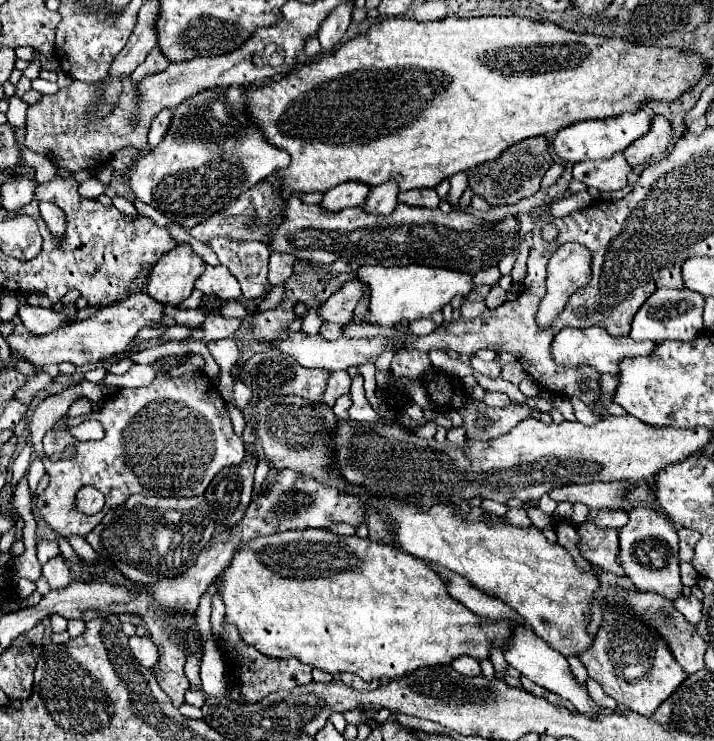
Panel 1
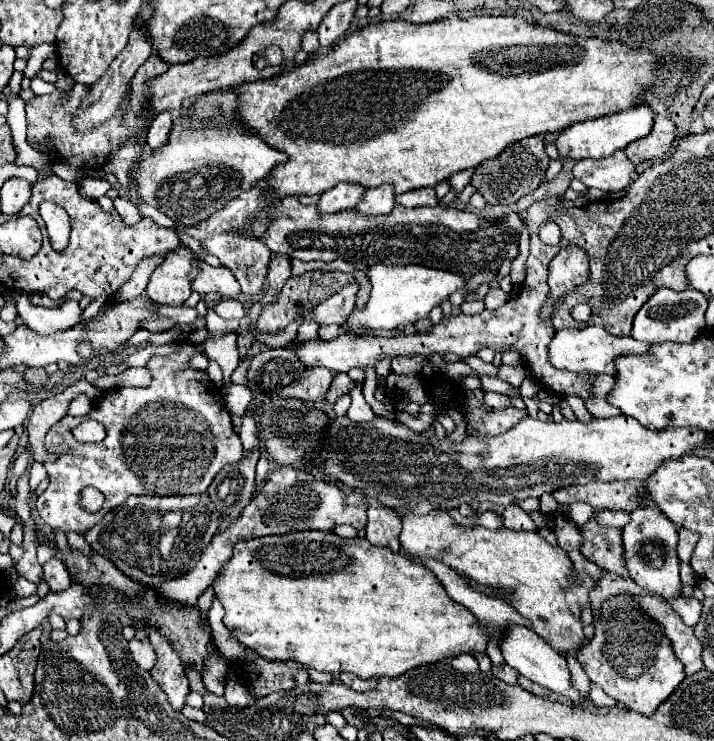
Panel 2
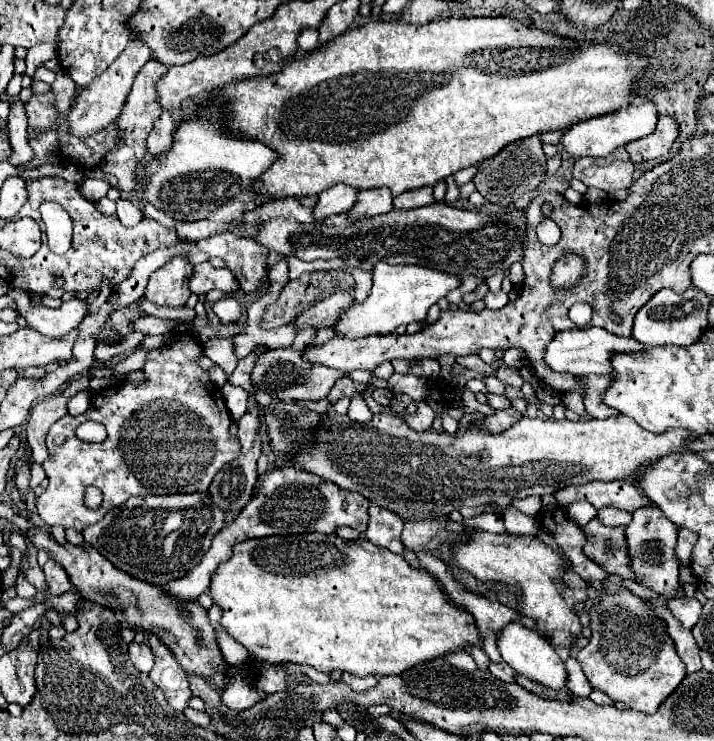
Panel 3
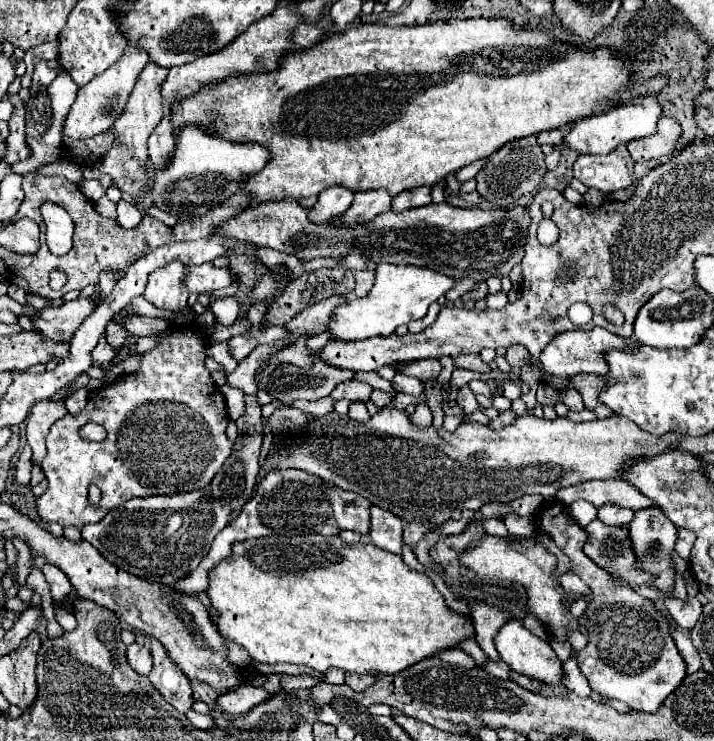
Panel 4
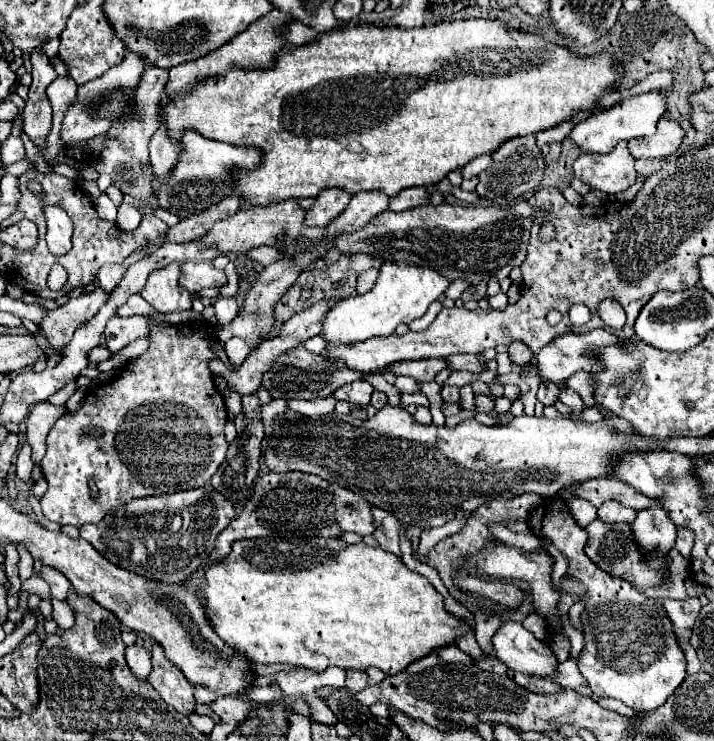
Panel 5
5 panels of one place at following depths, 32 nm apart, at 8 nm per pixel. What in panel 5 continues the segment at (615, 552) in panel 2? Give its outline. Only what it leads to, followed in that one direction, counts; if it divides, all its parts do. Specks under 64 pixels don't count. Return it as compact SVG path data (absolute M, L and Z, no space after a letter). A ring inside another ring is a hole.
M596 518L586 526L586 532L588 532L588 542L586 542L588 558L610 576L622 578L636 588L654 588L666 578L664 570L656 570L648 566L648 558L644 552L640 552L640 546L636 544L630 524L608 524Z

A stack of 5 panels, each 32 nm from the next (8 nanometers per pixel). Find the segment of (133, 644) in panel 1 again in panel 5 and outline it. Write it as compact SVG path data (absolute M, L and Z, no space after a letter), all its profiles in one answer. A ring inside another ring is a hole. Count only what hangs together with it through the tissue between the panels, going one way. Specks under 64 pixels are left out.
M134 644L132 648L128 646L126 648L126 664L128 664L128 668L132 670L134 676L148 678L150 668L152 668L152 664L150 664L150 652L146 648L138 646L138 644Z

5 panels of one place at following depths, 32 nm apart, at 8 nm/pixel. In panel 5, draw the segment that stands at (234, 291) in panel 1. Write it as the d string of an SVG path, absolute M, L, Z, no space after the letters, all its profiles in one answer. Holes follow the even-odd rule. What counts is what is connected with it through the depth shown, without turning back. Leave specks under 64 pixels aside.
M184 262L180 264L180 286L186 288L190 294L200 292L210 286L224 286L226 274L224 270L216 270L212 262Z

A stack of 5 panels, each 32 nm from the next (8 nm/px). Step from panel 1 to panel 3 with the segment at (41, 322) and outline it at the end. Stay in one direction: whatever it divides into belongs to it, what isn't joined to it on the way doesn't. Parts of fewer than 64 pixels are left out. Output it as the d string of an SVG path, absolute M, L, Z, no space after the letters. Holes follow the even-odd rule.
M10 288L10 296L20 308L20 316L24 316L30 324L30 328L38 330L40 334L46 334L50 338L62 338L68 332L76 330L78 324L88 314L86 300L66 300L62 308L46 308L46 306L32 306L30 296L20 288Z

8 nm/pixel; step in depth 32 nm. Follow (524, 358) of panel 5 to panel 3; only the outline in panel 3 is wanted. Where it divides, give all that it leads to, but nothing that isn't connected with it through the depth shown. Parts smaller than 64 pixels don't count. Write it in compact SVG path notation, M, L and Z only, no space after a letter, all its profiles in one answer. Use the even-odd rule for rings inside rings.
M508 348L506 352L504 352L504 362L510 366L510 368L522 368L524 364L526 364L526 354L522 352L522 350L518 350L518 348Z

